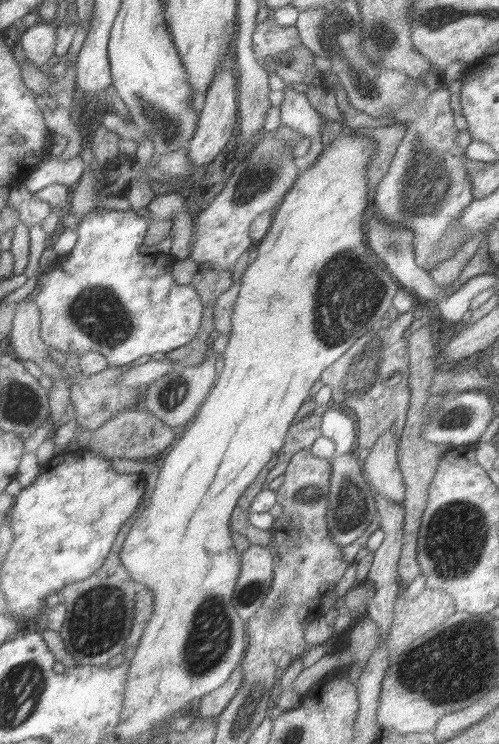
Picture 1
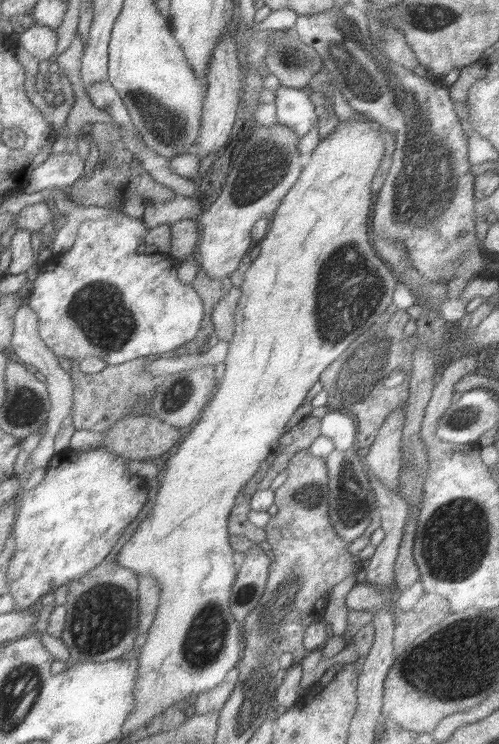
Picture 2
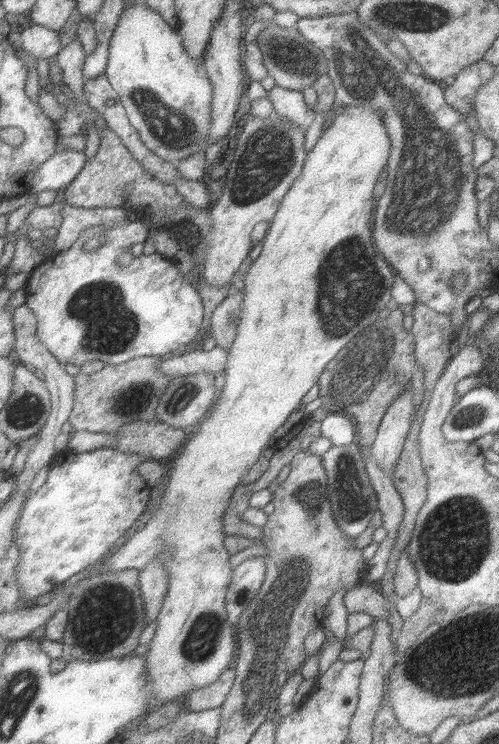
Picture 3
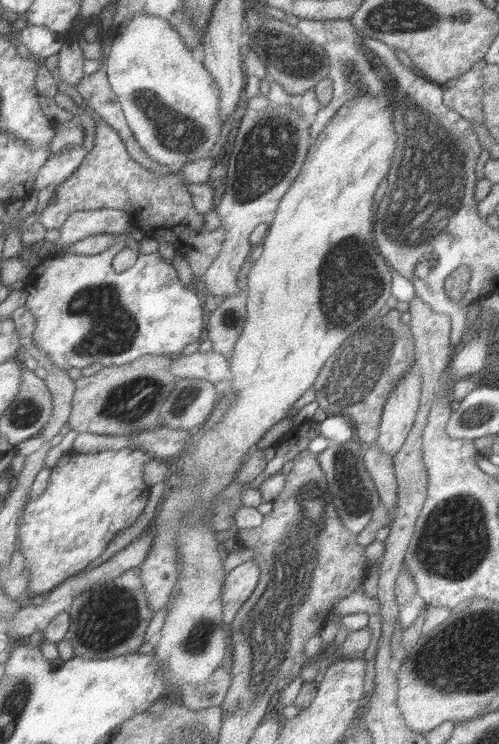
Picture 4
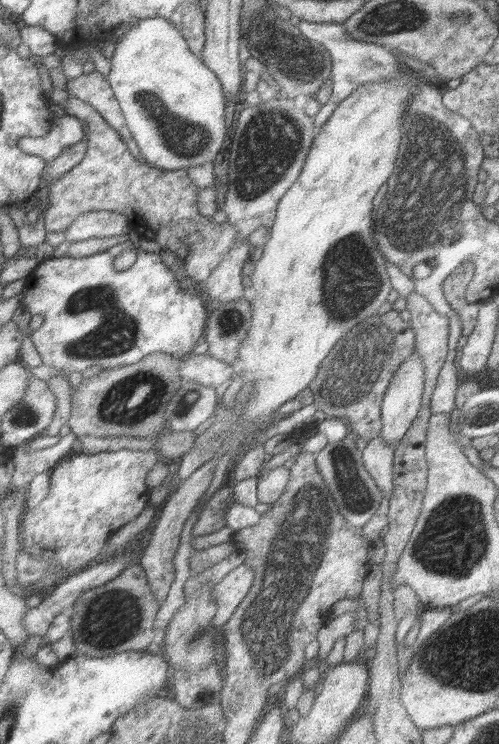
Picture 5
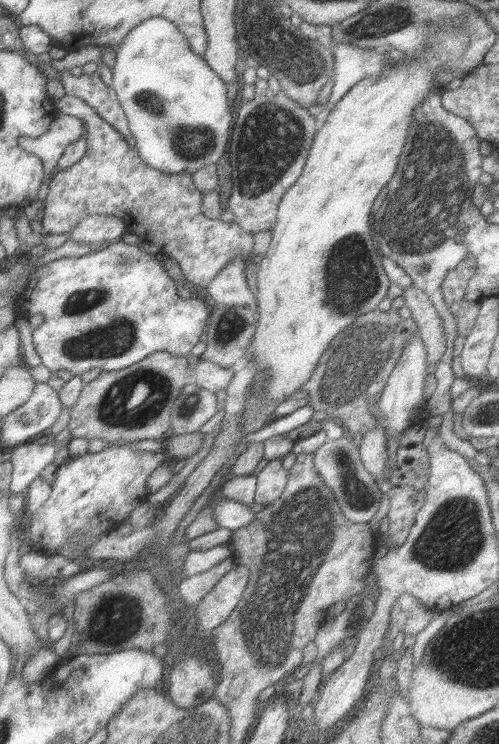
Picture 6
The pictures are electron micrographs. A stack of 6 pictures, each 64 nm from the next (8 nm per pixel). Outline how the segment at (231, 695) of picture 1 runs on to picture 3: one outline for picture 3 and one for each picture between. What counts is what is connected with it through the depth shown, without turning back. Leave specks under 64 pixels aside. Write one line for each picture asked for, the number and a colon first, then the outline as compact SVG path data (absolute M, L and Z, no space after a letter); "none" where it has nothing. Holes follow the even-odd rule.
2: M235 668L233 674L229 674L229 678L227 678L217 690L199 694L197 704L195 704L197 716L205 716L205 714L221 714L221 710L223 710L225 704L233 698L233 692L237 690L239 684L241 684L241 670Z
3: M229 668L221 682L215 682L213 686L207 686L207 688L201 688L201 690L195 690L189 694L189 708L191 712L209 712L209 710L217 710L221 706L225 706L235 682L237 682L237 668Z

